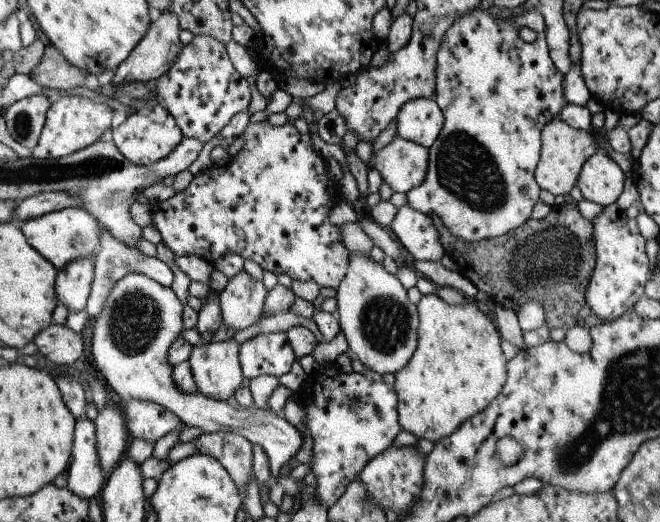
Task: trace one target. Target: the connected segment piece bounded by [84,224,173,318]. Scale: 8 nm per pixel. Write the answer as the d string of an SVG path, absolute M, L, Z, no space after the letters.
M99 224L99 240L98 246L94 256L94 275L91 281L90 291L86 300L84 311L88 316L96 317L99 311L102 309L106 296L110 293L111 287L114 286L115 281L118 281L122 276L129 273L137 273L145 275L147 278L153 279L161 286L170 287L173 282L173 273L167 268L167 265L156 259L155 257L149 257L145 254L132 249L124 242L120 242L115 237L108 233L108 230L103 225Z

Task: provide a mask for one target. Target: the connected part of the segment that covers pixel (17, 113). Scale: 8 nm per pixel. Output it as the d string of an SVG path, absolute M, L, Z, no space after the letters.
M43 93L32 94L10 104L3 115L11 138L28 151L37 144L49 105Z

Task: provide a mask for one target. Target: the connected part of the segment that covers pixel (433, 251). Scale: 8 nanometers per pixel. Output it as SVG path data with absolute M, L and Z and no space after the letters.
M405 204L396 209L388 224L397 242L411 254L413 260L440 260L444 255L438 232L428 215Z

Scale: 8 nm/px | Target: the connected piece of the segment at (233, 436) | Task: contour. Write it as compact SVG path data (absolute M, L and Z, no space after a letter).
M219 431L199 435L193 440L199 455L217 459L234 482L238 493L249 482L251 469L251 443L240 434Z

